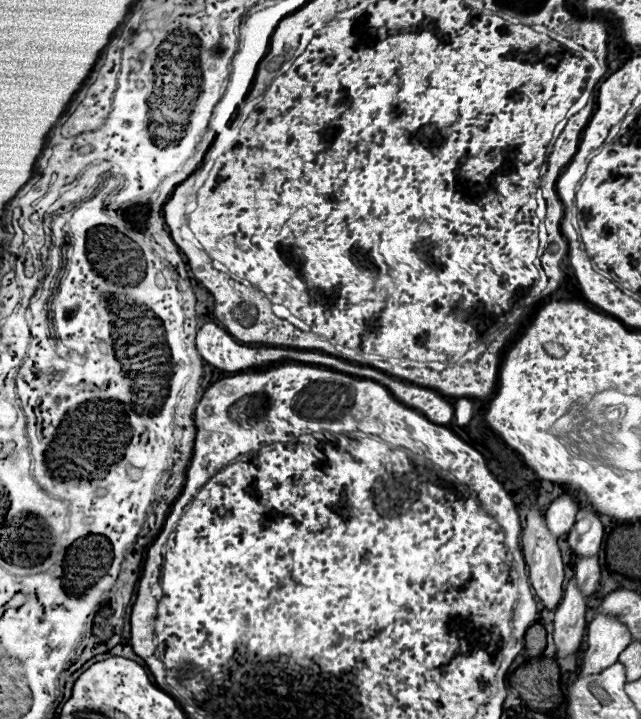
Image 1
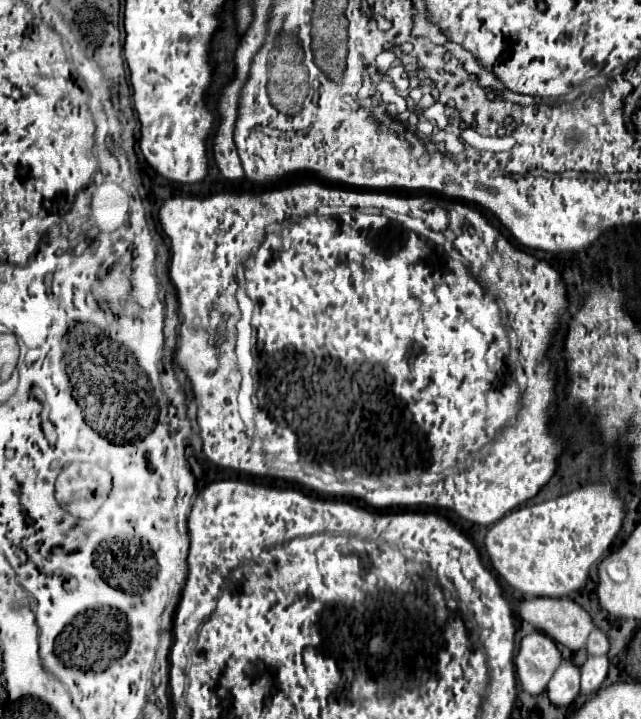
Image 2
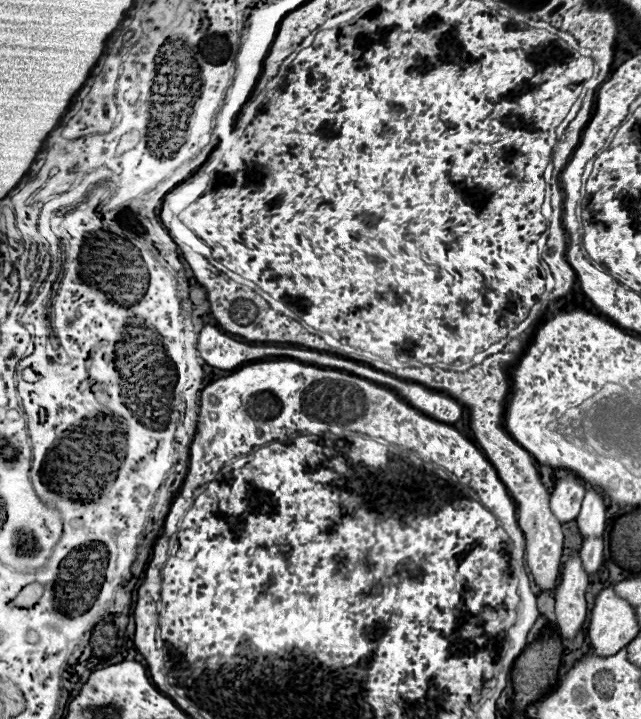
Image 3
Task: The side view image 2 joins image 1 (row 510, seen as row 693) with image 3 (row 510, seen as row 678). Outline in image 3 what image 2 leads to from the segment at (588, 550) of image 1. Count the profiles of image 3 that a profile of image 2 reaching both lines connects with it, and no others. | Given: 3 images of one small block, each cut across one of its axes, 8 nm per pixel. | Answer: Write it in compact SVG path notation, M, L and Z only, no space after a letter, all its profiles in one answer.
M596 490L586 492L582 510L576 518L578 532L582 538L592 538L592 536L602 536L604 532L604 500Z

